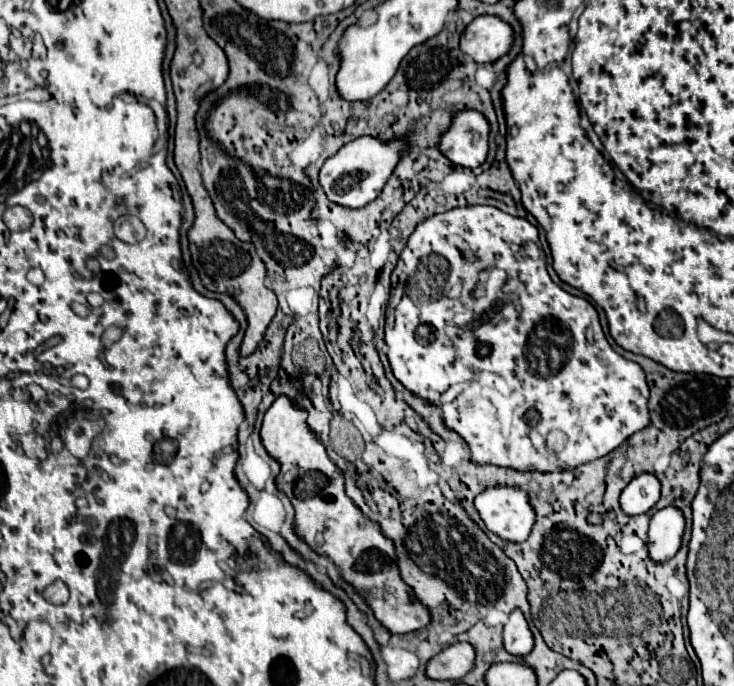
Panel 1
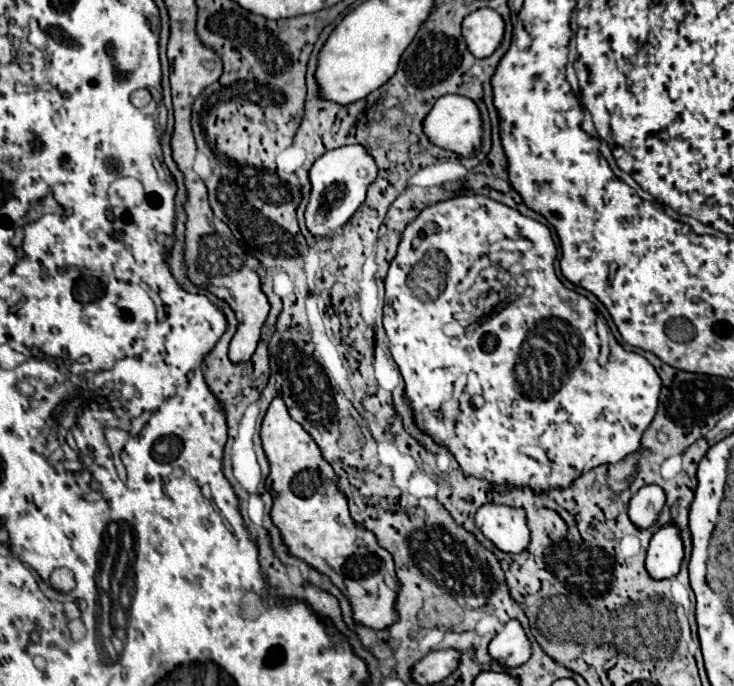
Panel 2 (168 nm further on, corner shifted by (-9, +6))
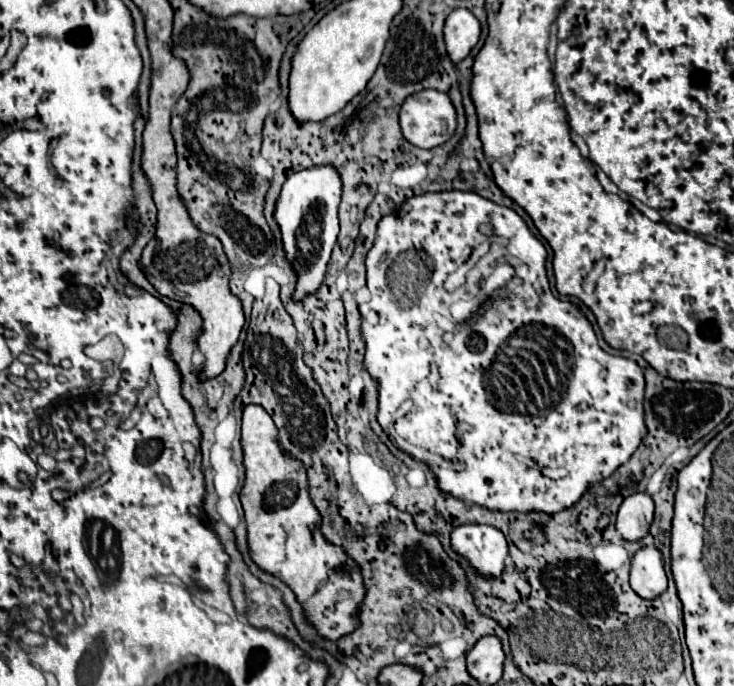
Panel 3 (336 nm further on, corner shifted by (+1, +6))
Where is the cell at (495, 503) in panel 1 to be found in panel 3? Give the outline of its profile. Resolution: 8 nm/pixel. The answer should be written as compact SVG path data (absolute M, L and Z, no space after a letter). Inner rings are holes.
M462 524L454 528L450 548L464 556L482 578L498 578L508 556L504 534L486 524Z

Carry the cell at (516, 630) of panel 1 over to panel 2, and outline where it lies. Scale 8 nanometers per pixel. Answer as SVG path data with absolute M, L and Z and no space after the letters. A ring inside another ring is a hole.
M510 620L490 642L488 650L494 660L504 660L510 668L524 664L532 654L530 640L518 620Z

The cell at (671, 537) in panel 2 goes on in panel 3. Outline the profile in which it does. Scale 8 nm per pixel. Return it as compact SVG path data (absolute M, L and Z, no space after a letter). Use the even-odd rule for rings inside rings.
M640 548L634 554L630 568L630 586L644 600L654 600L666 590L668 578L662 566L662 556L656 548Z

